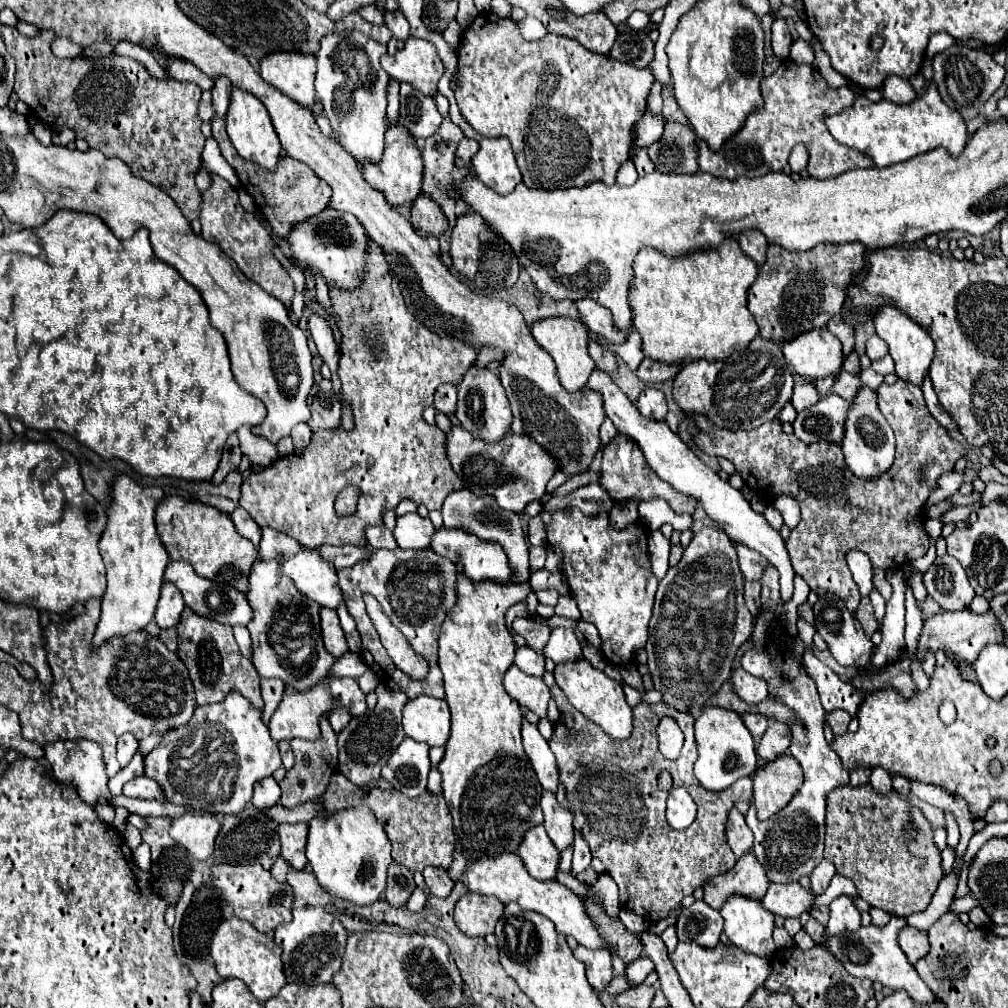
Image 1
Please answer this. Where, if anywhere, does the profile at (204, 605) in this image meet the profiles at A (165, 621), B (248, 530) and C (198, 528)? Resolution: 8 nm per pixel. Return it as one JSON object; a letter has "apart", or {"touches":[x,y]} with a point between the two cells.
{"A":{"touches":[178,588]},"B":"apart","C":{"touches":[207,577]}}

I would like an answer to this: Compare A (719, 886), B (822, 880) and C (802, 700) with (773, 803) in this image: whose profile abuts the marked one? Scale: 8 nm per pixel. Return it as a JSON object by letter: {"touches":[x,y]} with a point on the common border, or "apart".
{"A":"apart","B":"apart","C":{"touches":[792,793]}}

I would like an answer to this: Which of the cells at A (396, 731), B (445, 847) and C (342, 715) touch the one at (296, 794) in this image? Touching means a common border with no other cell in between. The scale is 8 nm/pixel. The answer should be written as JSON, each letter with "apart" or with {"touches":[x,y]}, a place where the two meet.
{"A":{"touches":[338,751]},"B":{"touches":[327,784]},"C":{"touches":[331,725]}}

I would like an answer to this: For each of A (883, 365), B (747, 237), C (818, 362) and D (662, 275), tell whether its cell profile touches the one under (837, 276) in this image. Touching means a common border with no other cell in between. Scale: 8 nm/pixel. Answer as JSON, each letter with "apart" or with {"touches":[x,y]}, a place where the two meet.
{"A":"apart","B":{"touches":[765,256]},"C":{"touches":[803,331]},"D":{"touches":[747,303]}}

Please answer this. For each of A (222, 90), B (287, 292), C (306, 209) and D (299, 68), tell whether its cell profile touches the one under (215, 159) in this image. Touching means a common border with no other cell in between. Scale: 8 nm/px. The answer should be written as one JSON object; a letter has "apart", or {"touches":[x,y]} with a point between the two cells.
{"A":"apart","B":{"touches":[225,179]},"C":{"touches":[227,161]},"D":"apart"}

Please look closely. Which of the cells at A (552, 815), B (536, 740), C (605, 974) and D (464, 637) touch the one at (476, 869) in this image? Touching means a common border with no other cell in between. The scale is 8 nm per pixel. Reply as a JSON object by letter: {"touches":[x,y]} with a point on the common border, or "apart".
{"A":"apart","B":"apart","C":{"touches":[595,948]},"D":{"touches":[492,855]}}

